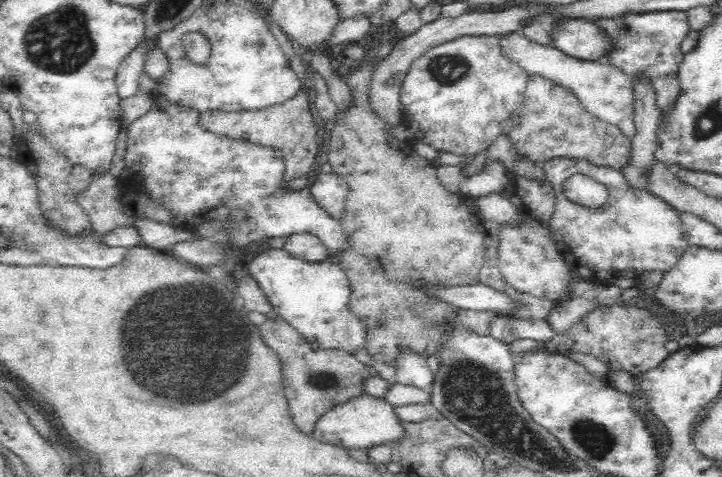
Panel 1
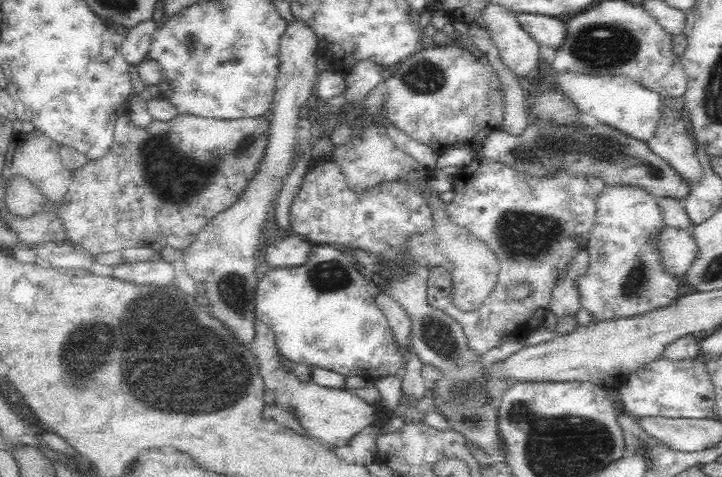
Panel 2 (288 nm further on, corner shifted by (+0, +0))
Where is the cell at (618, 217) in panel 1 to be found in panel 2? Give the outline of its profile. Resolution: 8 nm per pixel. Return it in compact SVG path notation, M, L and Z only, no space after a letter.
M662 222L660 228L654 230L654 234L646 236L646 242L656 250L660 258L662 270L676 278L684 276L688 266L694 262L698 254L698 244L690 230L686 228L674 228Z

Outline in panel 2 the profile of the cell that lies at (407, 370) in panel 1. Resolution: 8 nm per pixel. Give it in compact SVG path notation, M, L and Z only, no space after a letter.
M382 292L378 296L378 306L380 310L386 314L388 322L390 322L390 330L392 330L392 344L398 348L402 360L402 368L406 368L406 362L410 362L410 350L414 346L414 334L412 334L412 318L408 316L408 312L400 306L398 300L390 298L386 292Z

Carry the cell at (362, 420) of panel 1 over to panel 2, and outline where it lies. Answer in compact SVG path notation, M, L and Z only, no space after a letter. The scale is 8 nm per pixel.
M254 318L256 326L256 336L252 344L254 354L260 360L260 374L266 382L268 392L276 392L276 404L282 408L294 410L296 418L300 420L302 428L308 430L308 436L318 438L324 442L328 448L340 448L340 446L350 446L352 440L362 434L368 426L374 426L380 414L380 404L370 404L366 400L360 400L358 396L352 396L348 390L336 390L336 388L326 388L314 382L302 382L294 374L284 374L282 368L276 364L276 336L270 330L266 322L260 318Z

